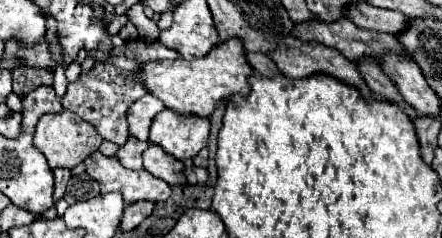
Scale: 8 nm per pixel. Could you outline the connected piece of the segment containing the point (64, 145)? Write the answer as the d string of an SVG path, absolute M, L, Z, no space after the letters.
M65 111L65 113L45 113L37 123L33 143L47 157L47 163L51 165L51 169L55 167L73 169L79 161L85 161L91 153L99 149L99 145L103 143L103 137L95 133L91 125L81 121L81 117L73 115L73 111Z

